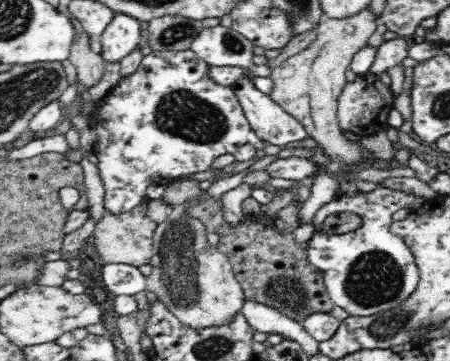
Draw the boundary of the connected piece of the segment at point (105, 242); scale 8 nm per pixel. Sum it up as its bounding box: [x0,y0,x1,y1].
[93,202,157,267]

